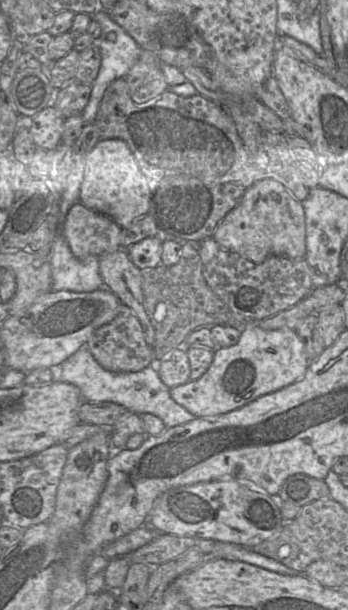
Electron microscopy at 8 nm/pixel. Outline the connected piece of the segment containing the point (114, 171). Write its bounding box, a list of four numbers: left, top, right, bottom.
[79,139,149,229]

